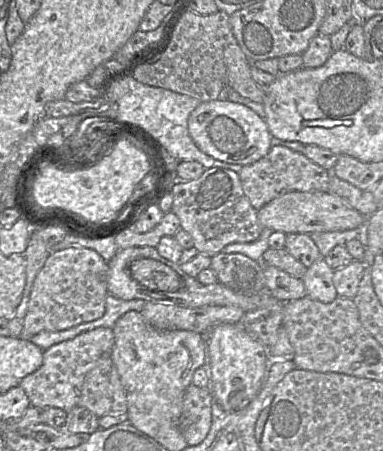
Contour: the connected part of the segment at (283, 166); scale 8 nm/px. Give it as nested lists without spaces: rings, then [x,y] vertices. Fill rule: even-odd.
[[[279,145],[271,146],[269,152],[257,162],[243,166],[238,175],[245,196],[258,211],[273,199],[292,191],[329,192],[333,173],[312,162],[303,153]]]

